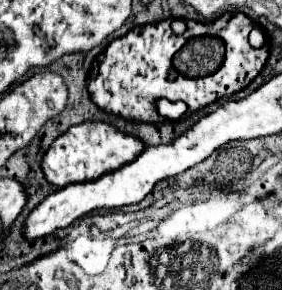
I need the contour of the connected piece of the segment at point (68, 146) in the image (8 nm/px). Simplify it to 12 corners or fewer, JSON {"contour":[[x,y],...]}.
{"contour":[[107,123],[67,129],[43,155],[55,187],[97,179],[143,151]]}

